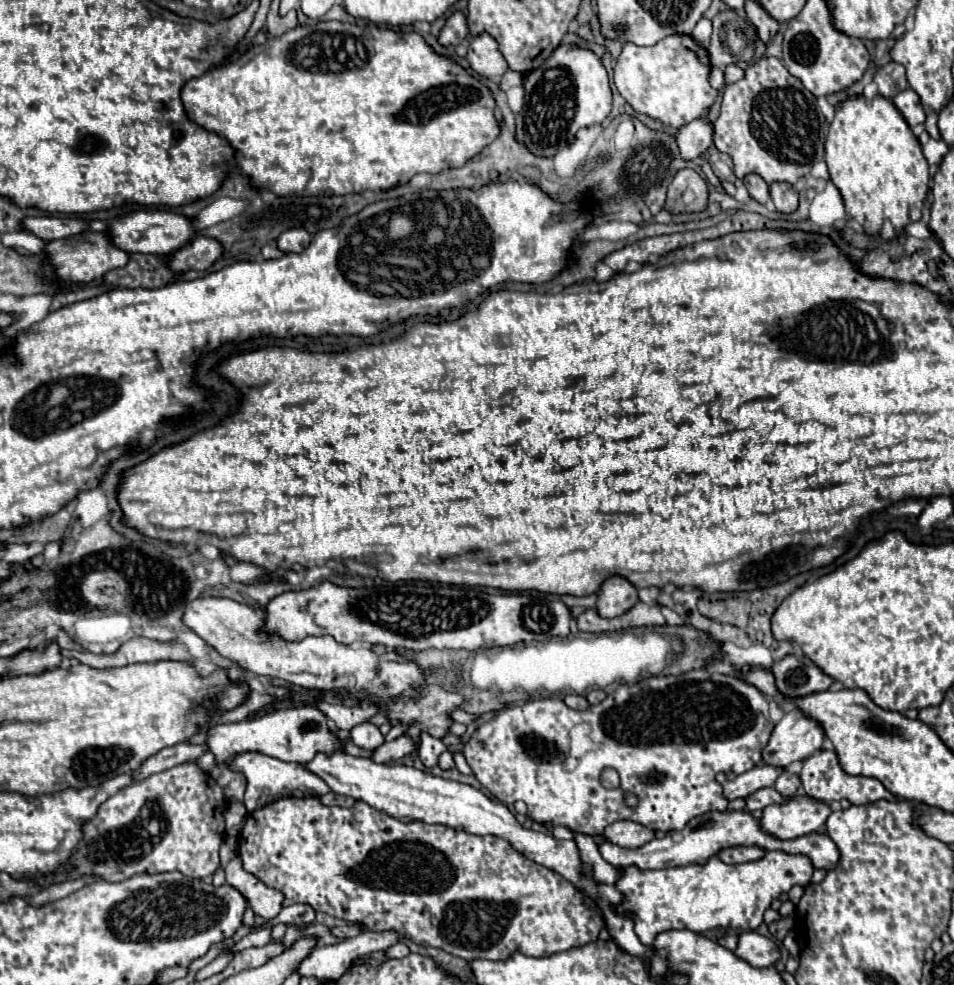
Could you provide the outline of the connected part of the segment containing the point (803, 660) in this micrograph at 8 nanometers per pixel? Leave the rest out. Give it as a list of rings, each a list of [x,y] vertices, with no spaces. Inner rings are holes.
[[[805,655],[783,657],[771,665],[771,673],[775,675],[777,691],[787,699],[799,699],[811,693],[827,691],[833,681]]]

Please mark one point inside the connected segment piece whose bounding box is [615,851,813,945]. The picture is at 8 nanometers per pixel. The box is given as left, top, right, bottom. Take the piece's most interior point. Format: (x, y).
(693, 897)

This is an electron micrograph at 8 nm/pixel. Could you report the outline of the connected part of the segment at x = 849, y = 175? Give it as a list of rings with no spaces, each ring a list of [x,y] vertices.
[[[855,95],[841,101],[835,107],[835,117],[829,123],[829,131],[825,137],[825,161],[831,171],[833,185],[841,191],[845,199],[847,215],[851,215],[851,219],[857,221],[867,233],[877,235],[885,219],[889,219],[895,225],[897,235],[903,233],[903,227],[907,223],[921,221],[923,199],[929,189],[929,165],[909,123],[891,99],[875,95],[873,101],[867,103],[863,95]]]

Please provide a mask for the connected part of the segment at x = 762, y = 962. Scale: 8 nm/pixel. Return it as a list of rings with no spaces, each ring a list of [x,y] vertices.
[[[743,931],[733,953],[741,957],[741,961],[759,969],[775,965],[775,961],[781,957],[777,945],[769,937],[759,935],[757,931]]]

